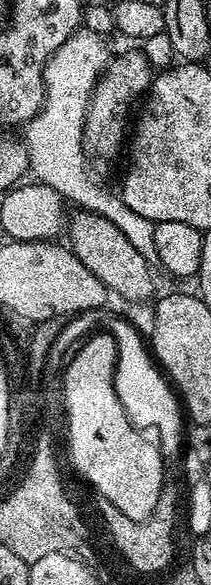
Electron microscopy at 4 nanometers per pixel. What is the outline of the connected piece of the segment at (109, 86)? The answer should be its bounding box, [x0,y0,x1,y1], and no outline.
[83,52,152,161]

